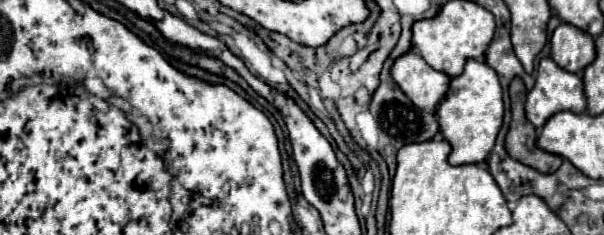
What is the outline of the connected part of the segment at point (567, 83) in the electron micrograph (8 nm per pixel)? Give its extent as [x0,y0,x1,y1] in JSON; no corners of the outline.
[526,58,586,128]

